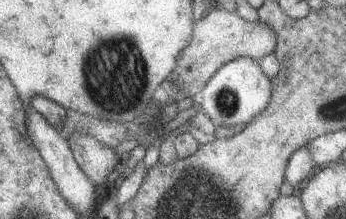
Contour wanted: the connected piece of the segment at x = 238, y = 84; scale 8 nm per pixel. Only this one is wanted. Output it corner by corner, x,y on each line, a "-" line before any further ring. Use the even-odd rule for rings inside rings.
241,57
223,65
201,89
198,99
201,112
209,117
215,127
237,127
251,123
269,104
271,98
271,81
255,59

